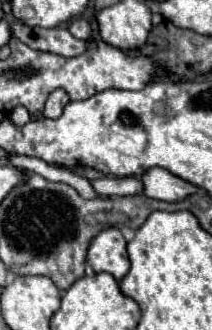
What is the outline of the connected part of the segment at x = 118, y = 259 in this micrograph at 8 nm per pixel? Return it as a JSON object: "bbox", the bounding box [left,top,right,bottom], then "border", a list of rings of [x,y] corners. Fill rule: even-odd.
{"bbox":[88,227,128,281],"border":[[[116,227],[102,229],[88,247],[88,265],[100,273],[106,271],[114,275],[118,281],[128,273],[128,255],[126,255],[126,239]]]}

